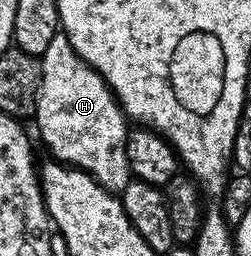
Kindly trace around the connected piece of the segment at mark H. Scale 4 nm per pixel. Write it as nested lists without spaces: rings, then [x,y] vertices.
[[[59,33],[47,45],[47,53],[41,60],[41,84],[37,98],[35,124],[45,147],[58,163],[78,167],[86,171],[99,185],[119,193],[131,182],[127,165],[127,116],[117,104],[117,98],[94,67],[87,65],[71,45],[71,41]]]

